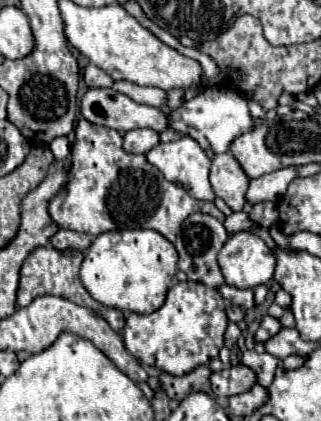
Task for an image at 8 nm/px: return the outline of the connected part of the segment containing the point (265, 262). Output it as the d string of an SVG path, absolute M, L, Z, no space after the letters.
M239 231L219 251L219 267L227 285L255 289L273 279L275 255L259 235Z

